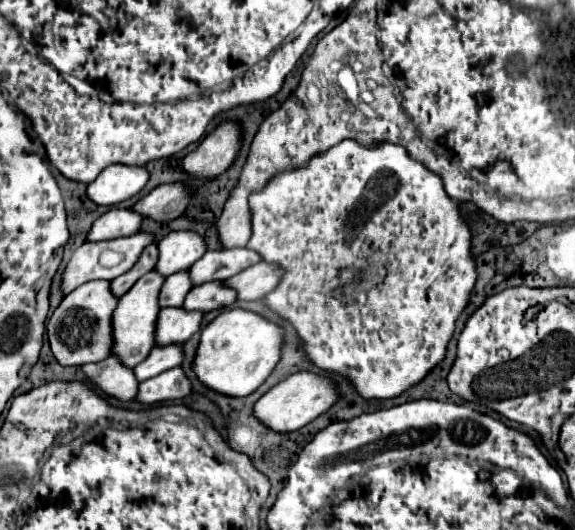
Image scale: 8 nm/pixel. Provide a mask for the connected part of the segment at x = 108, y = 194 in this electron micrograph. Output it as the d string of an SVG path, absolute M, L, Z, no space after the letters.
M114 165L114 167L106 167L106 171L102 171L96 177L96 181L92 181L86 187L86 195L96 205L114 207L130 199L132 195L140 193L146 181L148 181L148 171L144 167Z

